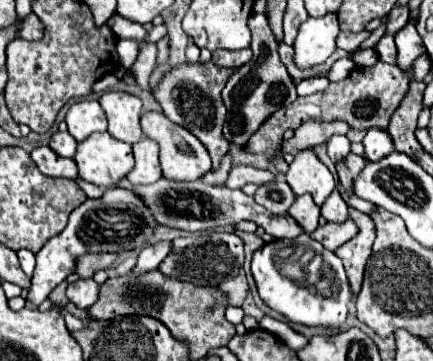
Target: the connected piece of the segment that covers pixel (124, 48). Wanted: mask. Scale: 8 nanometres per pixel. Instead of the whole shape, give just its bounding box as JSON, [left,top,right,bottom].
[117,40,139,68]

